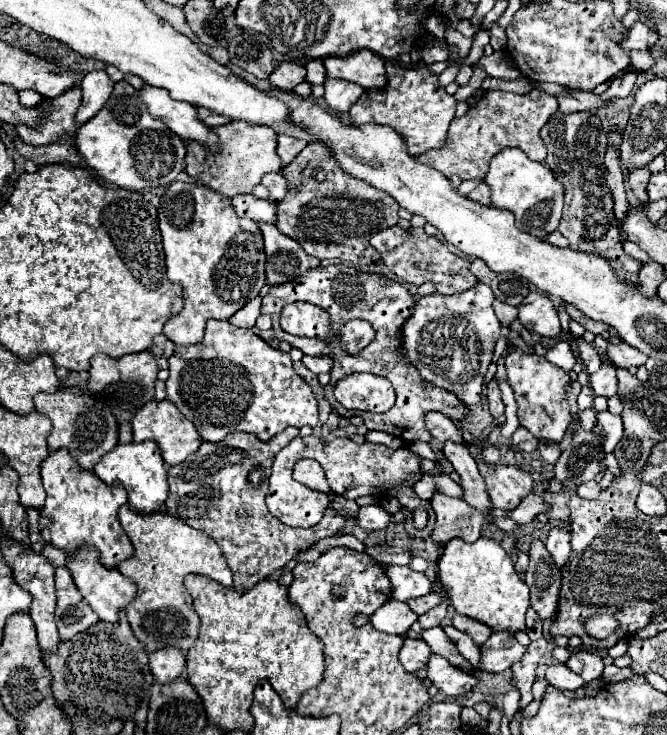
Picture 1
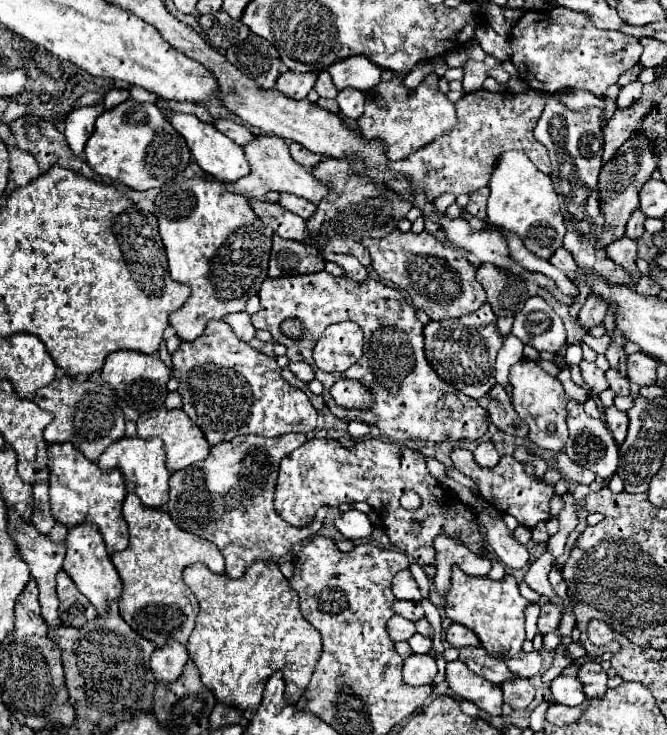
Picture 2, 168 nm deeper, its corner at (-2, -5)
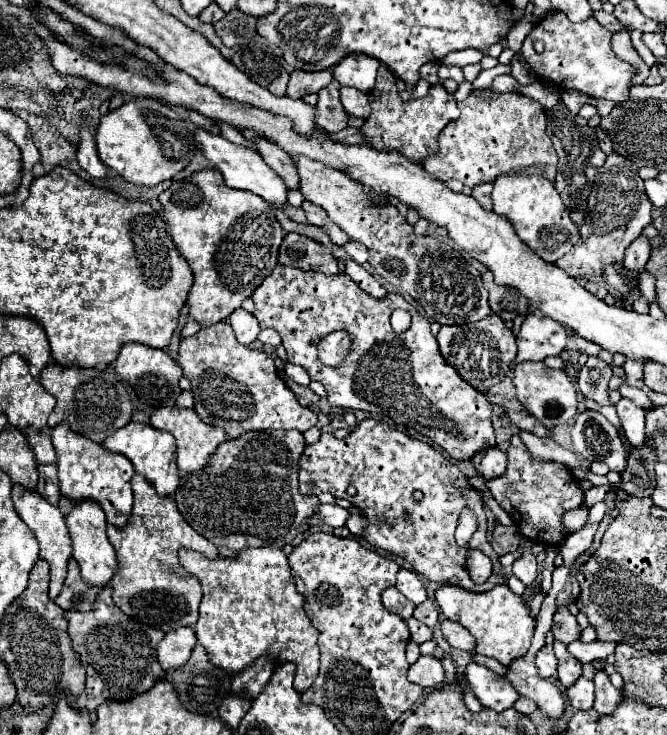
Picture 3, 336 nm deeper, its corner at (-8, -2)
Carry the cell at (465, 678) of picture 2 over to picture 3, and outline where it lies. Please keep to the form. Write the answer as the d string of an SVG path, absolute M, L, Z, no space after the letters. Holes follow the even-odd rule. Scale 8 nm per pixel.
M470 662L466 666L466 678L470 682L472 692L476 694L476 698L480 700L480 704L484 708L504 712L520 698L520 694L516 694L516 690L512 690L510 682L504 682L496 672L492 672L486 666L480 666L476 662Z

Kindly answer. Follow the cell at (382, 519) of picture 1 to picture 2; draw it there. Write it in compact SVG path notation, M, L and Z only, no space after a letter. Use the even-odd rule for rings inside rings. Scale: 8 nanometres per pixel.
M356 509L344 511L342 515L338 515L334 519L334 527L346 537L346 539L364 539L370 537L372 533L372 523L368 521L368 517Z

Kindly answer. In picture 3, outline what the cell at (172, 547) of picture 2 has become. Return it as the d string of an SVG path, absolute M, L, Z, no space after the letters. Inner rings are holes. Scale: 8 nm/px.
M134 474L132 490L134 508L128 524L124 528L108 526L108 538L118 554L118 572L110 582L114 602L124 614L162 632L170 632L180 626L194 626L198 620L202 588L198 578L180 566L178 550L190 548L212 560L218 558L218 550L212 542L192 530L180 516L172 498L160 498L146 478Z

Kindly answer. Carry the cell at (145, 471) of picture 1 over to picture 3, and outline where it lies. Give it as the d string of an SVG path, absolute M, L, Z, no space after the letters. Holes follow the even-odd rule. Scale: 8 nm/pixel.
M130 422L128 426L116 430L116 434L112 434L112 438L106 438L104 448L110 452L124 454L132 462L134 470L156 488L156 494L170 496L176 490L180 476L178 476L178 466L176 466L176 444L174 444L172 434L156 430L150 424Z

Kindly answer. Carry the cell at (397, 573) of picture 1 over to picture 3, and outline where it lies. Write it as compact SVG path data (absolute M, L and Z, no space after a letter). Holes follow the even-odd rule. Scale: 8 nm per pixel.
M402 566L400 572L398 572L396 588L398 588L398 590L400 590L408 600L412 600L414 604L422 604L422 602L428 598L426 588L424 588L424 584L420 582L418 574L416 574L414 570L404 568L404 566Z

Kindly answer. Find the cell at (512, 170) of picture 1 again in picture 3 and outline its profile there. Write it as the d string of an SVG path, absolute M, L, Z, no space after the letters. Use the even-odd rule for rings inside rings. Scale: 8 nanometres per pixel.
M504 174L498 176L492 190L492 210L500 216L506 216L520 236L540 258L546 262L556 262L564 256L578 240L578 226L570 220L568 208L564 206L554 184L542 174Z

